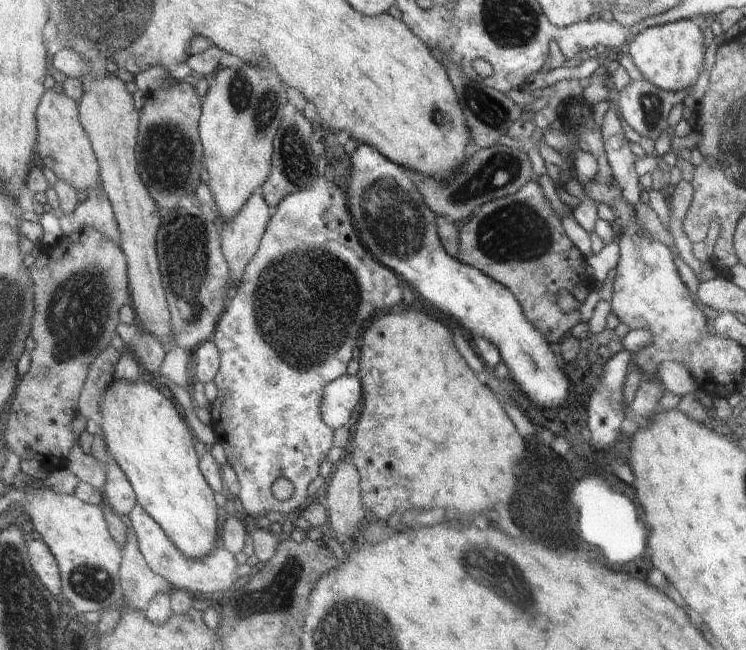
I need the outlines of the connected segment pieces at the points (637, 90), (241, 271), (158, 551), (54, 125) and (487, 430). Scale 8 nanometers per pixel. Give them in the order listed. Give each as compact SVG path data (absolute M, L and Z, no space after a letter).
M647 79L632 80L622 91L615 92L612 103L618 111L618 116L624 118L634 131L655 142L662 132L667 131L669 127L667 121L672 108L684 103L687 96L684 91L663 90Z
M261 189L256 190L254 196L250 198L247 205L232 221L224 221L217 216L216 222L220 226L220 234L222 238L222 248L226 258L228 259L230 270L232 270L232 282L229 287L229 292L234 291L242 281L243 275L246 273L247 266L251 263L252 258L259 251L259 246L262 244L263 235L266 233L267 227L270 225L272 209L263 198Z
M140 504L128 514L132 529L136 532L139 550L147 566L159 576L162 576L174 588L183 589L194 596L205 596L221 592L229 593L243 580L238 576L239 564L230 551L222 546L217 547L212 555L202 561L185 558L176 548L171 539L160 529L158 523L147 514Z
M55 88L47 90L39 107L37 122L39 123L38 153L44 167L54 171L59 179L74 186L76 191L88 193L102 186L98 158L87 132L83 130L79 106L75 99L69 98L66 92L58 93Z
M408 306L398 308L396 312L392 311L390 314L378 318L378 320L373 320L368 329L364 330L357 361L360 364L357 377L360 378L360 382L363 382L364 402L360 407L360 414L357 414L356 430L354 430L354 435L349 438L348 450L352 454L351 462L359 469L359 477L364 485L364 502L369 505L370 510L378 518L387 521L391 514L402 515L406 510L413 510L413 508L426 510L426 506L444 508L444 510L452 508L460 516L470 516L470 514L480 514L480 512L484 512L488 508L494 508L498 504L508 504L512 500L512 494L514 494L514 488L516 488L514 466L520 460L520 454L524 452L524 440L516 432L516 428L510 422L510 418L506 416L504 408L496 400L494 392L474 376L474 372L468 368L468 364L456 352L456 348L452 344L452 336L436 320L432 320L426 314L420 314L420 312L416 312Z

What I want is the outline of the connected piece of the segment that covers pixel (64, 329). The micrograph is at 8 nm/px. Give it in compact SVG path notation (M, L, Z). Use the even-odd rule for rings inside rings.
M90 227L79 228L72 235L63 235L50 248L38 252L36 265L31 268L36 282L36 323L33 337L38 340L34 350L34 364L22 378L14 404L10 408L10 419L4 428L6 448L20 460L29 459L44 463L49 470L62 469L70 465L69 457L75 446L73 423L87 373L95 357L110 344L110 336L118 324L118 310L128 300L126 282L127 258L121 245L103 238Z

